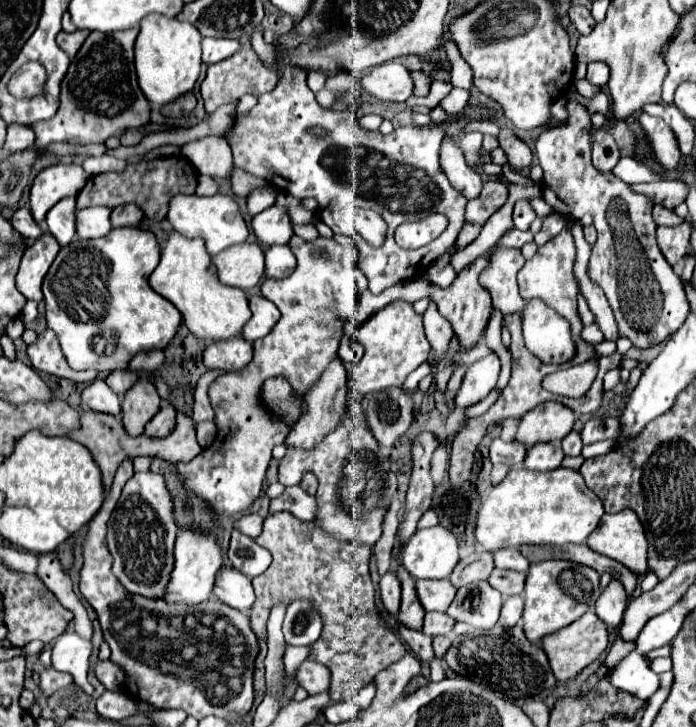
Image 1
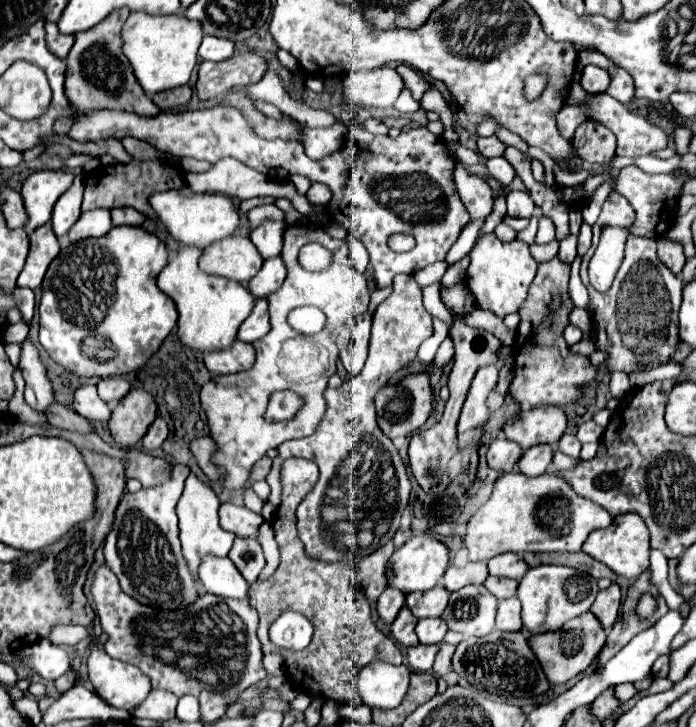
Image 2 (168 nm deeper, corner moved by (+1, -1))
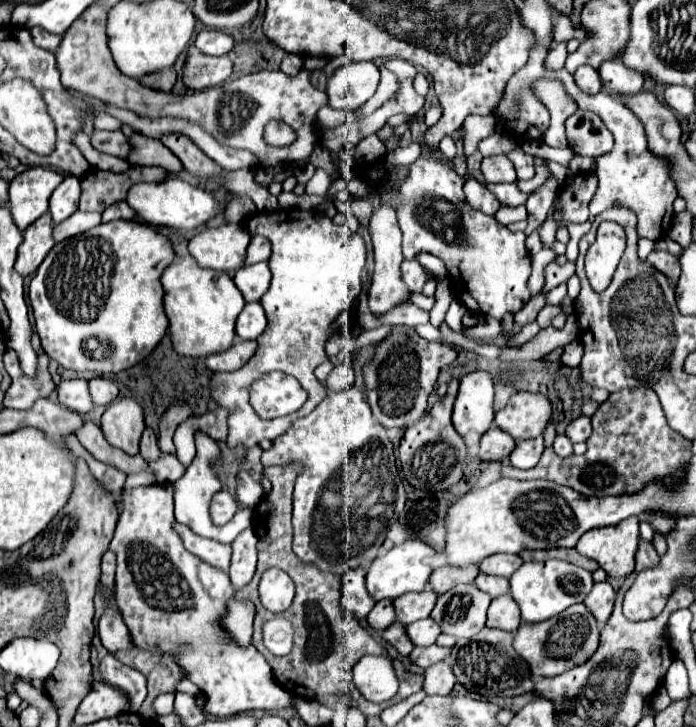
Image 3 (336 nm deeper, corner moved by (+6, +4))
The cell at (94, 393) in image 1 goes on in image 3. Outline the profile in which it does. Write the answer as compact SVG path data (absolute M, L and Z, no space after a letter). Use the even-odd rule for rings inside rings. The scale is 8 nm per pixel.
M71 379L71 381L61 381L57 385L57 401L77 413L87 413L93 407L93 401L89 399L89 389L85 379Z

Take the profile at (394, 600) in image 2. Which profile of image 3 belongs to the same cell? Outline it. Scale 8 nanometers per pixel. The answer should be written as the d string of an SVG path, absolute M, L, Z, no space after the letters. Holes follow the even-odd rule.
M383 599L381 603L375 603L371 613L367 615L367 623L375 631L385 631L393 621L395 621L395 611L391 599Z

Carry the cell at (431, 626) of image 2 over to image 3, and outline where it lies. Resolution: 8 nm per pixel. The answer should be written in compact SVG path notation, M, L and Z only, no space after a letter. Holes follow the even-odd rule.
M429 617L421 619L409 627L405 627L409 639L413 645L421 645L421 647L429 647L435 643L435 639L439 637L441 629L437 627L437 623L433 623Z

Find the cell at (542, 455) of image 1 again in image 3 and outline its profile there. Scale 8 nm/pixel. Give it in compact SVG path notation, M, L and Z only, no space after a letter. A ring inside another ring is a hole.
M535 437L535 439L527 439L527 441L519 441L513 449L513 453L509 455L511 465L517 469L531 469L535 467L535 463L541 459L545 445L543 445L543 437Z

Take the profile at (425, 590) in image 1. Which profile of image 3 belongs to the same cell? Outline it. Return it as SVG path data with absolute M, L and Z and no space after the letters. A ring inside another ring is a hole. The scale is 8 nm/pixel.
M429 587L419 593L401 595L401 599L393 601L397 621L401 621L403 625L409 625L409 623L429 617L429 611L433 609L435 601L437 601L437 593L433 593Z

